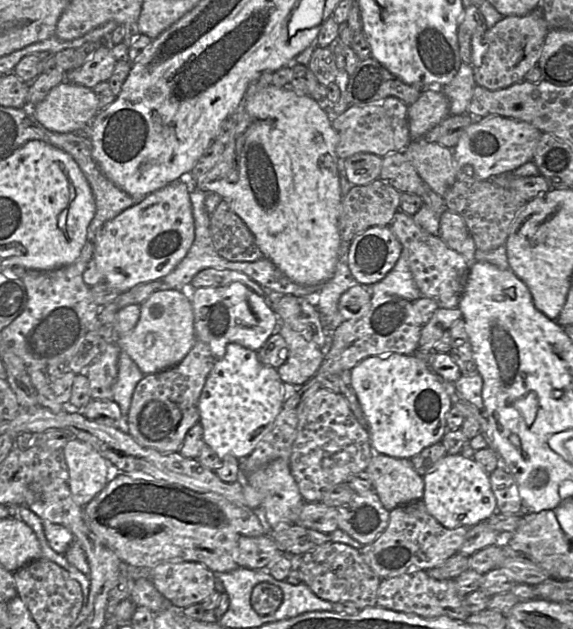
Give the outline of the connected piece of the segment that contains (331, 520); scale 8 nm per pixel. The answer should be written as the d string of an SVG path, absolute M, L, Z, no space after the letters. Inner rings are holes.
M304 502L296 525L330 534L339 528L337 507L322 502Z

